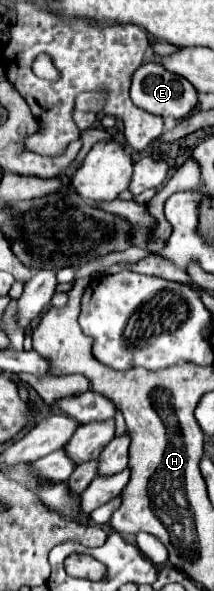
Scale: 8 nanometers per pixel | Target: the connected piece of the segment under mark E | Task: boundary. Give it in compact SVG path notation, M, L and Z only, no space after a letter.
M146 63L140 69L136 69L136 73L132 75L130 97L132 97L134 105L138 105L140 109L144 109L144 111L148 111L152 115L182 119L182 117L186 117L196 107L196 103L198 103L196 95L198 93L196 93L196 89L192 87L192 83L188 79L166 71L158 63Z

